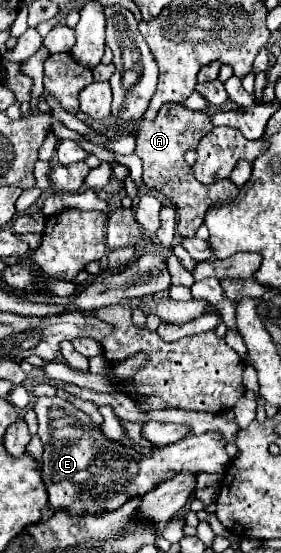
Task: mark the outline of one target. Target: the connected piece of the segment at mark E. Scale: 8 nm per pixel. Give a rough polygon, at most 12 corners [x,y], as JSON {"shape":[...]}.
{"shape":[[38,397],[50,511],[102,515],[170,471],[224,473],[218,431],[166,447],[108,439]]}

